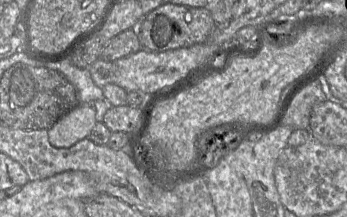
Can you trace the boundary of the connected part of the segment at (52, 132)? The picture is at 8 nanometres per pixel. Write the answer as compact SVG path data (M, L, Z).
M93 103L81 104L48 129L49 141L56 148L69 148L88 138L96 122Z

